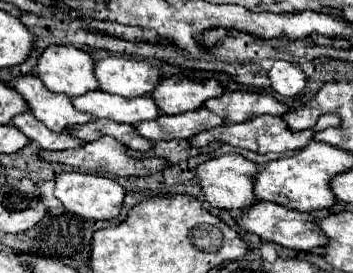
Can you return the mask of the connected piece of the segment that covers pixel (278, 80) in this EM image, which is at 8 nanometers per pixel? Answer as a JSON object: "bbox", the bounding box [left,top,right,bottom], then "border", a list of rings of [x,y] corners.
{"bbox":[267,60,307,96],"border":[[[275,60],[267,76],[271,80],[271,88],[281,96],[297,96],[307,84],[307,76],[295,64],[285,60]]]}

